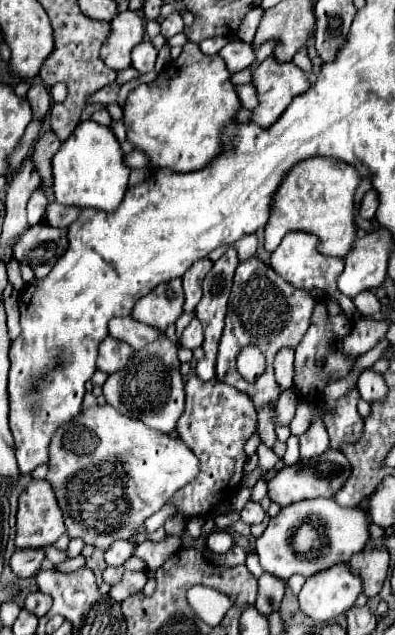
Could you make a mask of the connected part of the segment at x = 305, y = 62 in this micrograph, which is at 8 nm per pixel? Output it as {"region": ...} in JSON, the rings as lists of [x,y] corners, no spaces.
{"region":[[[301,49],[301,51],[293,57],[293,63],[297,63],[297,65],[305,71],[311,84],[315,82],[316,75],[312,71],[312,63],[309,55],[307,55],[307,49]]]}

